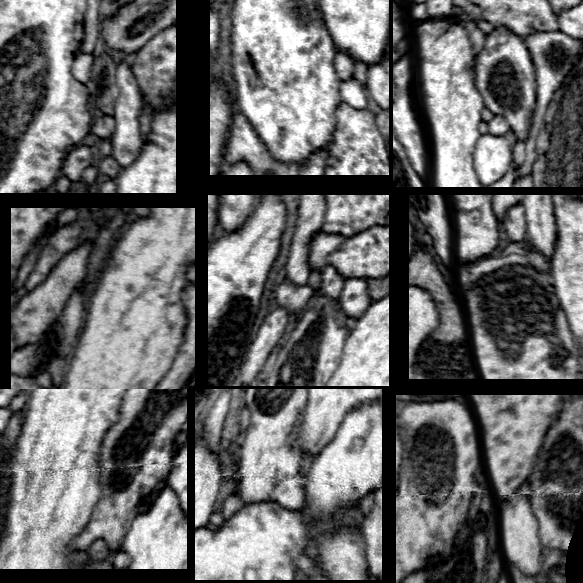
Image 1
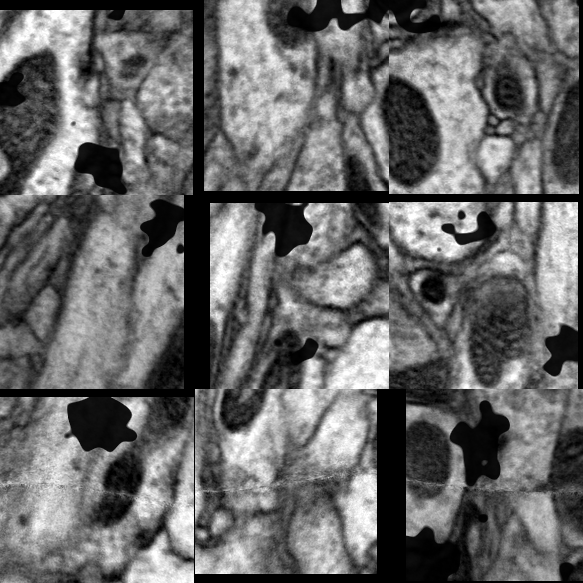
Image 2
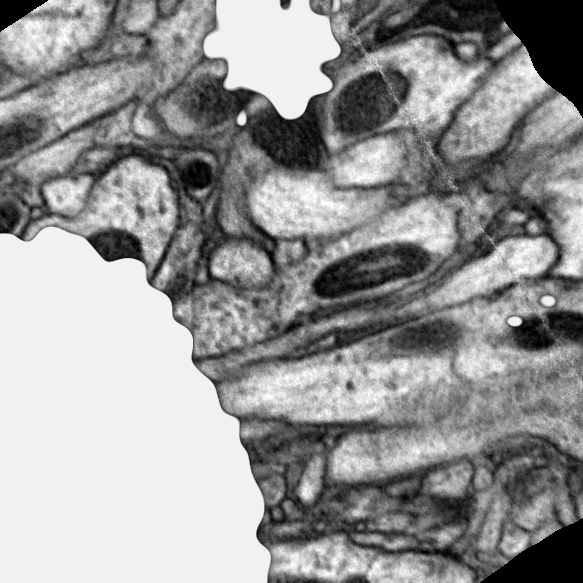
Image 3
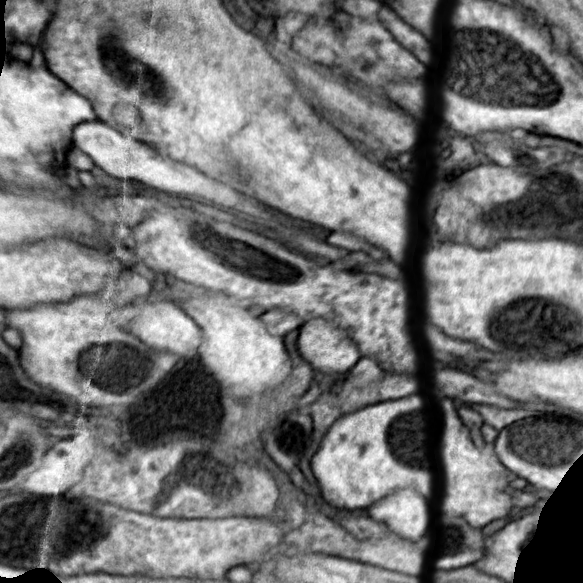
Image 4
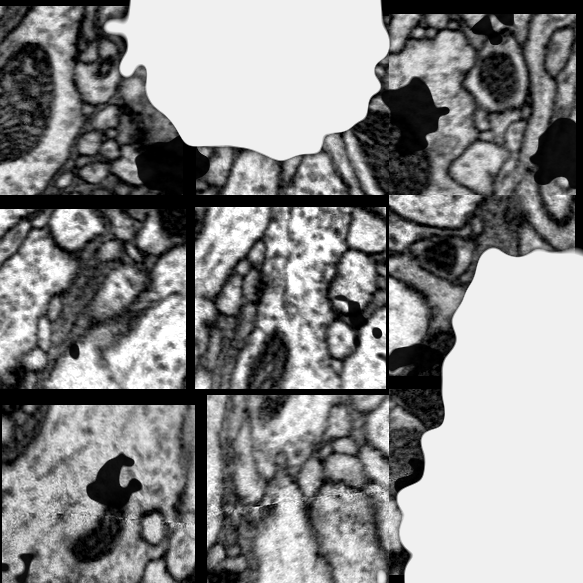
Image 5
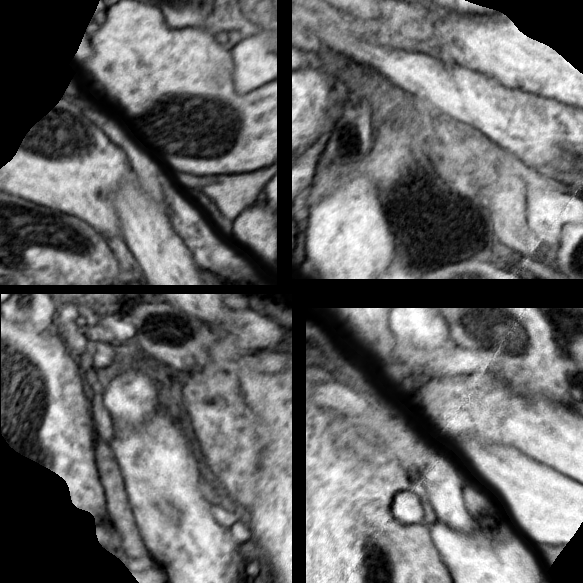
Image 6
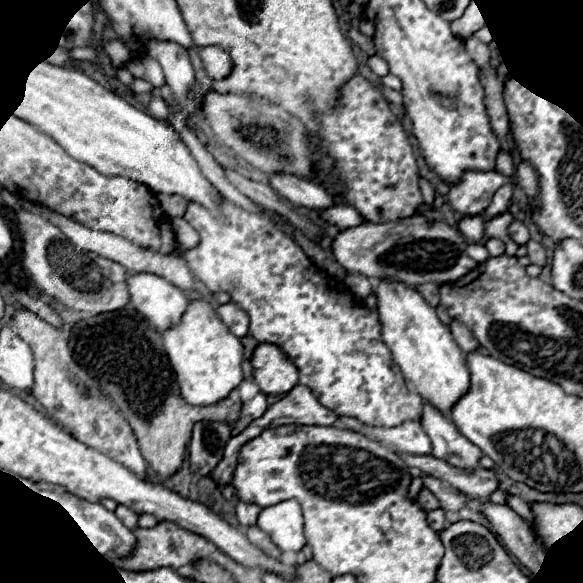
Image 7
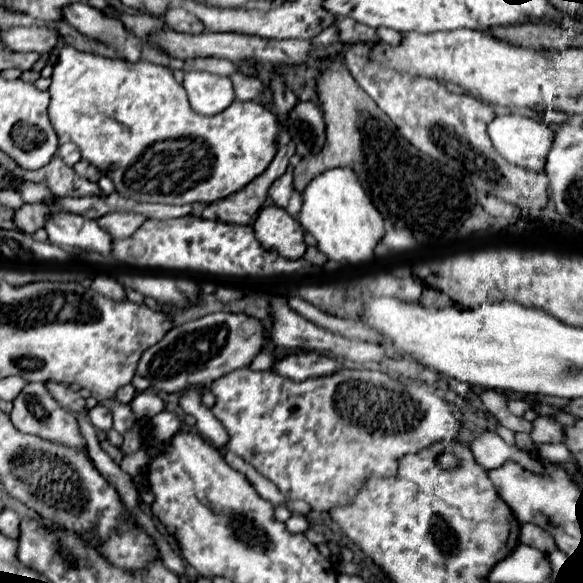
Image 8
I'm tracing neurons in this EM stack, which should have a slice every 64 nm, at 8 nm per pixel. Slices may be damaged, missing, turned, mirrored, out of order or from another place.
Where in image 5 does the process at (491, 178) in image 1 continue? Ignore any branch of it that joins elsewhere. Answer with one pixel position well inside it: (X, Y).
(478, 165)

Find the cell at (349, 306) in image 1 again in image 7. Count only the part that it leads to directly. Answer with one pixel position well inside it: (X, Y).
(236, 320)

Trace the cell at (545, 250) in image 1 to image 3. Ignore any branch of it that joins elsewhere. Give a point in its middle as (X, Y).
(54, 160)

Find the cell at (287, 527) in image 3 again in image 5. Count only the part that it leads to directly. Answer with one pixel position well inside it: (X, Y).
(88, 145)

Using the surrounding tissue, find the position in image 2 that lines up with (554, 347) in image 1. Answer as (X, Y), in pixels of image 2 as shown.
(527, 370)

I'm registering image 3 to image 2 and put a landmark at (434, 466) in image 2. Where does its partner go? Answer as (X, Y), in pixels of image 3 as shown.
(369, 90)

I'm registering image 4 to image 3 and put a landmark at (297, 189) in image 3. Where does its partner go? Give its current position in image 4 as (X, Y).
(226, 350)

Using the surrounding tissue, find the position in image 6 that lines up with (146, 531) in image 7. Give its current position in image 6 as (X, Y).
(412, 34)

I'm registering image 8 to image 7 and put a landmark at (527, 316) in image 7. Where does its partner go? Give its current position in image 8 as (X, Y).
(65, 342)

